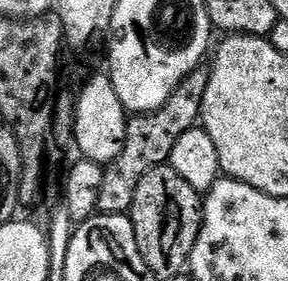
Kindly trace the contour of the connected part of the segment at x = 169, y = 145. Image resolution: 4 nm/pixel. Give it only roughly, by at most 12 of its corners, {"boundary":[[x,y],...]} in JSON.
{"boundary":[[210,69],[128,121],[103,171],[101,214],[127,214],[203,113]]}

